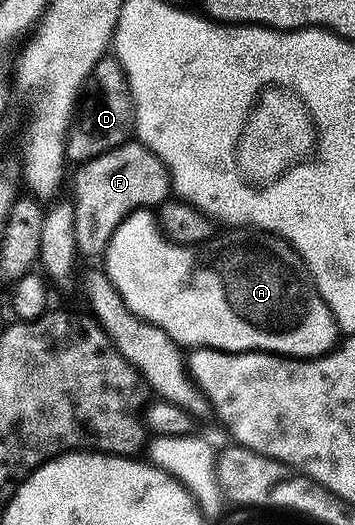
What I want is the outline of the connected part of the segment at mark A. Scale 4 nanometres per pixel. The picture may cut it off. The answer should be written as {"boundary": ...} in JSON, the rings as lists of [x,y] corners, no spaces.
{"boundary":[[[135,209],[135,211],[118,226],[114,235],[110,239],[108,249],[102,258],[102,268],[107,273],[118,295],[138,315],[143,321],[154,323],[170,335],[170,339],[181,347],[191,347],[193,349],[221,349],[227,353],[274,353],[281,357],[294,357],[297,359],[311,359],[322,357],[325,353],[332,352],[338,345],[338,330],[336,320],[326,307],[322,295],[318,295],[316,286],[312,284],[311,277],[308,276],[308,269],[302,263],[302,259],[295,253],[288,242],[274,233],[261,233],[259,231],[232,231],[229,237],[217,236],[215,239],[195,247],[190,245],[176,245],[169,241],[160,229],[160,224],[156,222],[155,212],[146,209]]]}

